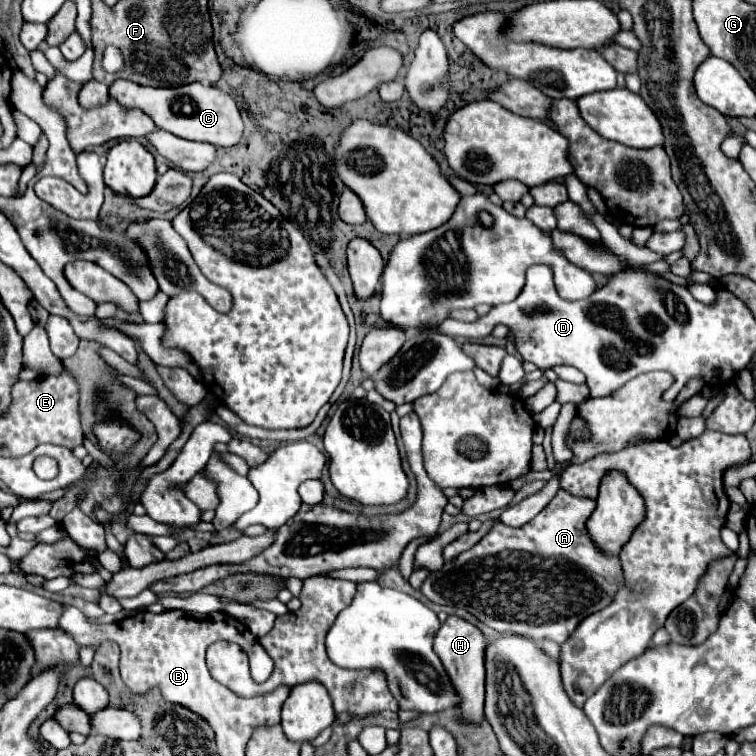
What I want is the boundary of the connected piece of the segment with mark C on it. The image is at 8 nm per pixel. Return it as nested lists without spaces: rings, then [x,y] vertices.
[[[119,78],[109,86],[109,96],[123,110],[143,110],[157,124],[157,128],[163,128],[185,140],[207,142],[213,146],[235,146],[243,134],[243,120],[235,100],[227,92],[201,82],[177,88],[147,88]]]

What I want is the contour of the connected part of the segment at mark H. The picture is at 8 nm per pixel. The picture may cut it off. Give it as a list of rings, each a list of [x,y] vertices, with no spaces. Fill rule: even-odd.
[[[449,616],[447,622],[439,628],[435,634],[435,646],[433,650],[441,658],[447,676],[451,678],[451,684],[455,686],[455,692],[459,694],[459,716],[463,722],[469,724],[481,724],[483,722],[483,698],[485,698],[485,668],[483,668],[483,650],[485,650],[485,638],[479,628],[475,628],[471,622]]]

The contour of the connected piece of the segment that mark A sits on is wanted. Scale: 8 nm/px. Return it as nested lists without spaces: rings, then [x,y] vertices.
[[[561,488],[555,498],[525,526],[511,528],[495,522],[471,550],[459,554],[459,558],[451,562],[445,562],[441,570],[431,572],[421,586],[421,592],[435,604],[457,604],[497,632],[523,634],[535,642],[549,638],[561,644],[585,616],[607,608],[617,590],[625,586],[619,556],[605,556],[587,534],[585,524],[593,510],[595,500],[575,498]]]

